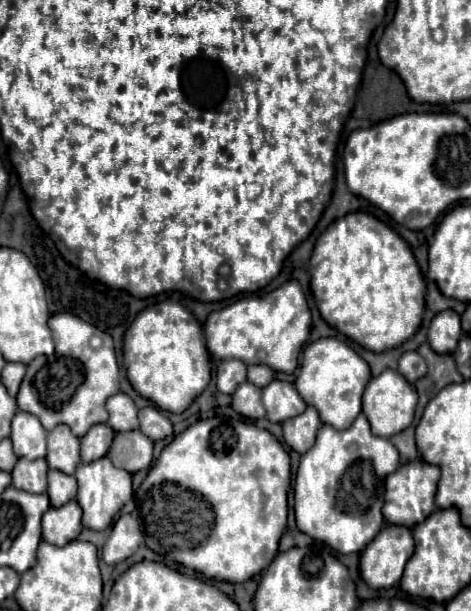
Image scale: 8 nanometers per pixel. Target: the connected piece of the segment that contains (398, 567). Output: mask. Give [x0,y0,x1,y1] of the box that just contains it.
[361,525,415,589]

